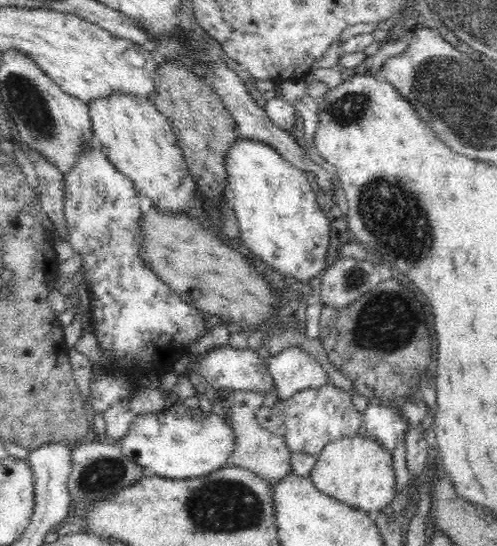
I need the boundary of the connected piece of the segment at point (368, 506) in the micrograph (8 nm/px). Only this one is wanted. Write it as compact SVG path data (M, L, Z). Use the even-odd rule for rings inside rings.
M370 435L331 441L318 454L309 474L313 484L327 496L373 515L396 497L393 457Z

